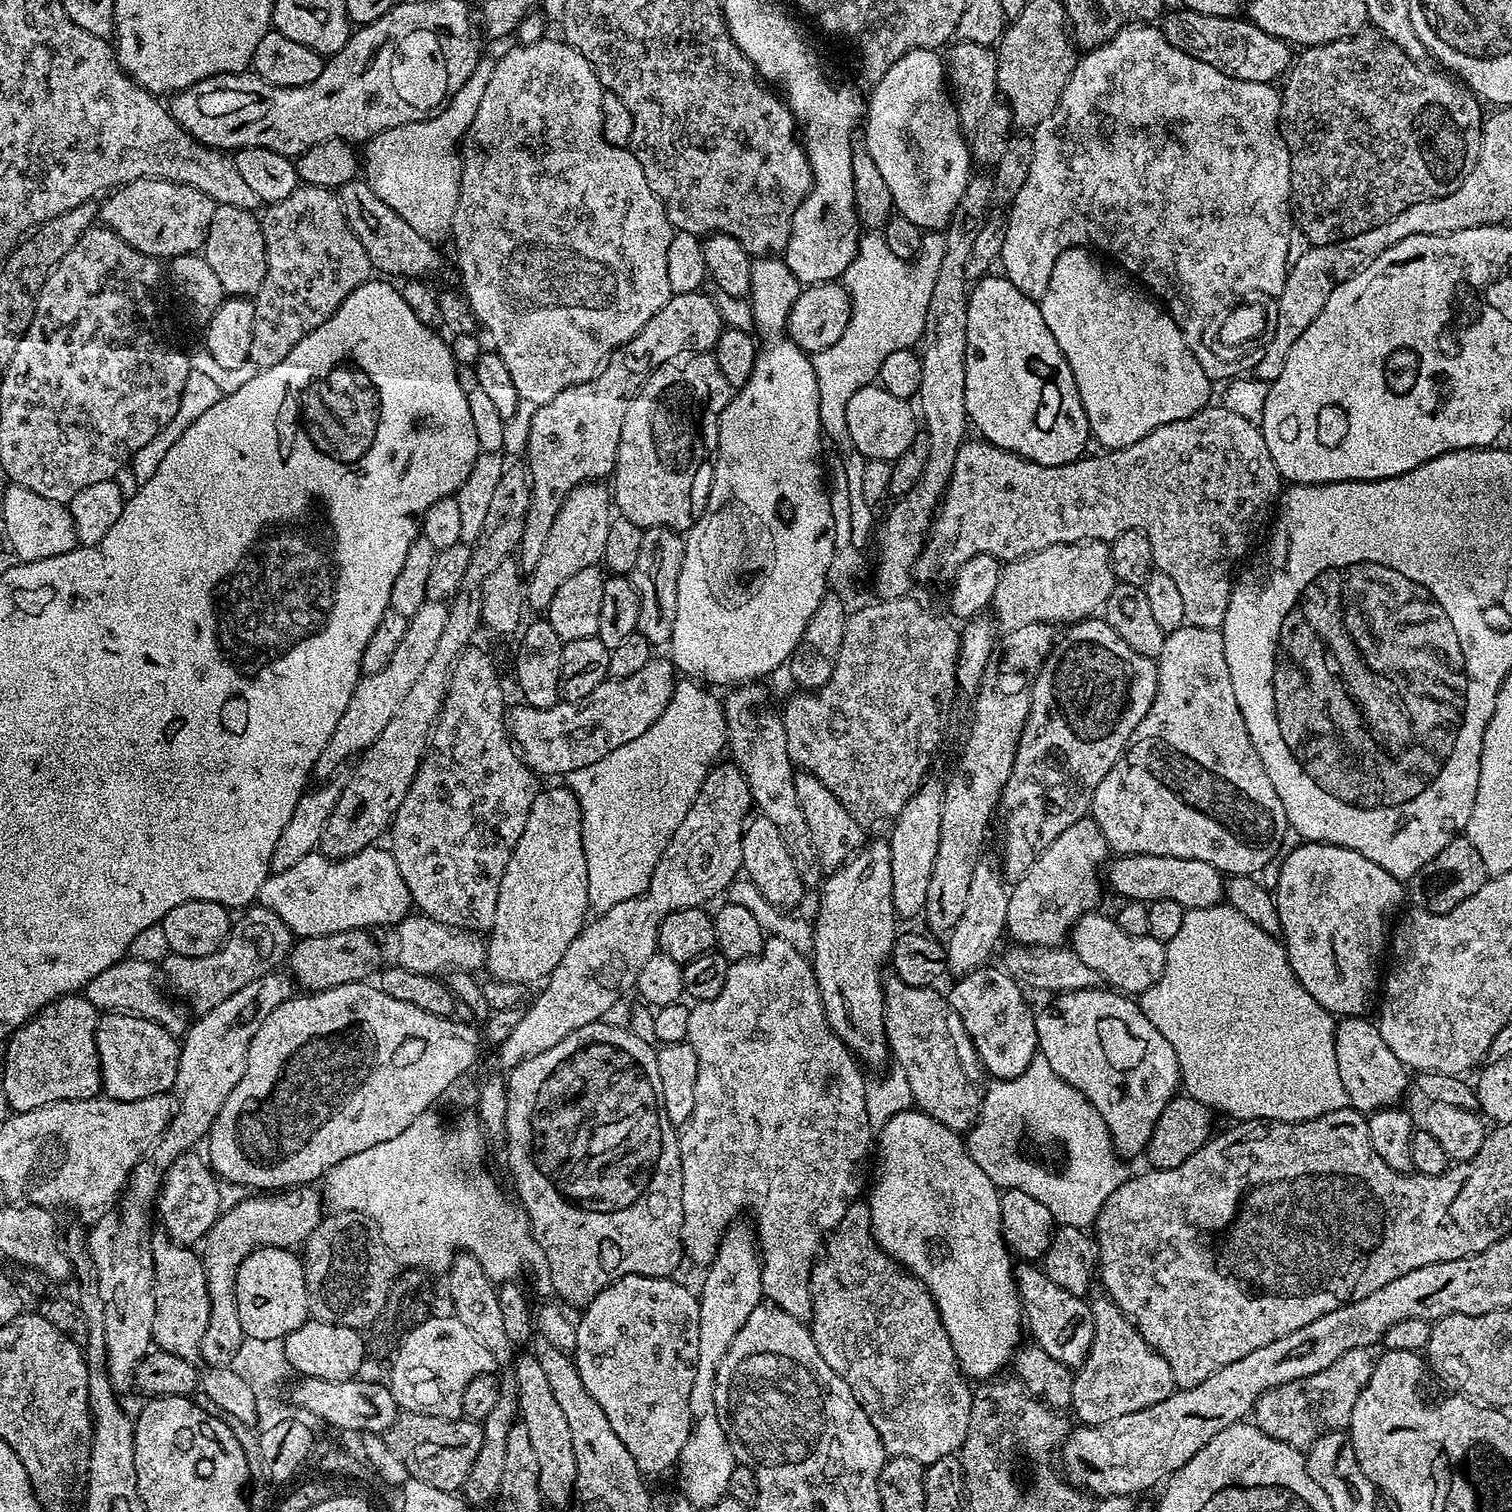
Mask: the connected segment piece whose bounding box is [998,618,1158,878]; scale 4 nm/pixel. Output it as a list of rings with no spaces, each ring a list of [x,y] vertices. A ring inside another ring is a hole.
[[[1089,618],[1086,620],[1077,620],[1071,625],[1072,628],[1064,637],[1057,639],[1053,643],[1052,651],[1044,657],[1044,663],[1040,665],[1036,675],[1032,678],[1032,697],[1030,698],[1030,712],[1026,718],[1026,724],[1020,735],[1018,750],[1014,758],[1014,766],[1010,770],[1010,778],[1006,778],[1006,786],[1000,795],[998,805],[998,824],[1004,827],[1004,864],[1002,863],[1002,872],[1005,877],[1019,878],[1024,875],[1026,870],[1035,862],[1036,856],[1066,830],[1066,826],[1074,826],[1074,822],[1085,819],[1089,815],[1092,807],[1092,795],[1094,790],[1098,790],[1098,782],[1106,778],[1106,770],[1114,766],[1114,762],[1123,754],[1124,748],[1130,742],[1130,734],[1146,718],[1150,706],[1154,702],[1154,694],[1158,690],[1158,674],[1156,673],[1156,661],[1153,657],[1134,654],[1114,630],[1102,618]]]

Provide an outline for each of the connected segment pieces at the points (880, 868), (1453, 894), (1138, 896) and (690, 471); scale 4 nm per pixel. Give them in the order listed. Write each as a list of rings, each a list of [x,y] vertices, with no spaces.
[[[869,839],[864,847],[860,849],[856,855],[852,856],[844,863],[841,868],[835,869],[831,873],[832,876],[828,881],[823,881],[824,889],[820,892],[820,909],[816,912],[816,920],[812,924],[812,950],[810,953],[810,963],[812,966],[812,973],[816,976],[816,985],[820,991],[822,998],[822,1006],[824,1013],[828,1019],[828,1025],[834,1030],[836,1037],[848,1048],[849,1052],[856,1057],[861,1065],[867,1066],[869,1064],[872,1068],[880,1068],[884,1063],[889,1063],[890,1049],[888,1047],[888,1038],[886,1030],[884,1029],[884,986],[882,983],[882,975],[880,976],[880,967],[889,963],[892,947],[898,935],[898,917],[894,910],[894,881],[890,879],[890,846],[887,839],[881,840]]]
[[[1461,834],[1455,836],[1446,846],[1442,846],[1442,850],[1438,850],[1438,854],[1434,854],[1434,858],[1430,858],[1426,866],[1422,866],[1422,870],[1415,872],[1406,881],[1406,896],[1410,904],[1412,900],[1413,909],[1442,914],[1466,902],[1470,894],[1478,894],[1478,890],[1482,890],[1482,886],[1489,878],[1490,873],[1482,862],[1482,854],[1474,850],[1467,835]]]
[[[1158,854],[1117,855],[1115,859],[1107,865],[1106,884],[1118,895],[1124,896],[1120,898],[1125,901],[1169,900],[1178,902],[1187,910],[1209,908],[1224,900],[1225,877],[1214,866],[1210,866],[1210,862],[1198,862],[1198,858],[1170,858]]]
[[[688,352],[685,356],[670,358],[662,366],[658,366],[648,376],[647,382],[640,388],[637,394],[630,402],[626,410],[626,418],[622,418],[622,438],[618,438],[618,454],[616,455],[616,470],[610,477],[610,492],[614,497],[614,504],[618,509],[619,515],[626,517],[630,522],[637,524],[639,528],[670,528],[674,532],[681,534],[687,533],[688,529],[695,523],[699,515],[700,508],[698,500],[696,504],[696,490],[700,476],[714,464],[714,453],[718,446],[718,430],[720,429],[720,415],[722,410],[727,406],[728,401],[732,399],[734,389],[722,378],[722,370],[718,370],[718,362],[712,352]]]

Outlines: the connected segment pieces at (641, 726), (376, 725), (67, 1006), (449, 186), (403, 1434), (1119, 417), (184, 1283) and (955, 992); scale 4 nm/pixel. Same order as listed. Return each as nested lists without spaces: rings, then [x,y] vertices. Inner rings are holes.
[[[653,658],[630,678],[602,681],[579,702],[555,704],[553,708],[509,707],[506,723],[515,747],[537,777],[567,777],[569,772],[598,762],[606,754],[634,742],[658,720],[668,705],[674,687],[671,659]]]
[[[429,599],[425,600],[424,605],[413,616],[408,617],[408,629],[402,634],[402,640],[395,647],[390,662],[386,662],[386,666],[374,674],[361,675],[354,686],[350,704],[346,706],[342,718],[338,718],[338,726],[328,745],[320,751],[320,756],[316,759],[315,775],[324,776],[320,778],[335,777],[332,775],[343,760],[351,761],[353,757],[372,745],[378,734],[382,734],[382,730],[386,730],[386,722],[394,718],[394,710],[398,710],[400,700],[406,698],[410,686],[418,682],[422,666],[430,662],[434,646],[438,646],[438,637],[442,635],[442,630],[446,630],[447,617],[448,604],[442,600]]]
[[[82,994],[59,996],[8,1037],[4,1048],[6,1102],[13,1113],[29,1112],[63,1100],[94,1100],[101,1095],[100,1059],[96,1045],[98,1009]]]
[[[480,59],[474,74],[428,119],[391,128],[367,141],[368,157],[365,160],[363,157],[362,172],[368,185],[394,214],[406,218],[418,234],[436,238],[439,232],[447,233],[452,227],[460,189],[462,141],[470,122],[474,122],[474,114],[478,114],[492,66],[491,59]]]
[[[404,1412],[397,1415],[396,1421],[383,1433],[383,1437],[402,1466],[406,1466],[409,1477],[420,1479],[440,1490],[459,1493],[482,1448],[483,1427],[467,1418],[447,1420],[430,1414]]]
[[[1084,246],[1071,248],[1058,254],[1058,262],[1054,262],[1054,271],[1050,274],[1050,286],[1046,286],[1046,294],[1038,303],[1042,310],[1042,318],[1046,318],[1046,326],[1050,326],[1050,334],[1054,334],[1054,342],[1058,342],[1058,350],[1062,350],[1066,362],[1070,362],[1074,382],[1078,386],[1078,394],[1082,398],[1082,406],[1086,410],[1091,439],[1101,449],[1111,450],[1130,446],[1134,442],[1138,442],[1138,438],[1146,438],[1146,434],[1150,434],[1150,430],[1154,430],[1158,426],[1166,426],[1170,422],[1190,418],[1201,412],[1202,409],[1209,407],[1211,400],[1208,399],[1212,396],[1211,382],[1213,383],[1213,381],[1210,379],[1208,371],[1198,362],[1198,358],[1194,358],[1190,346],[1186,346],[1186,338],[1182,338],[1182,330],[1178,330],[1174,318],[1166,311],[1164,305],[1149,295],[1143,287],[1138,286],[1137,281],[1127,272],[1116,266],[1107,268],[1099,259],[1103,260],[1095,251]]]
[[[167,1234],[152,1237],[156,1313],[152,1338],[162,1352],[180,1352],[180,1316],[188,1316],[188,1336],[196,1336],[196,1316],[211,1318],[208,1284],[204,1281],[204,1261],[187,1244],[175,1244]]]
[[[985,966],[959,977],[946,999],[955,1019],[956,1016],[960,1019],[965,1034],[972,1039],[989,1077],[1013,1080],[1028,1069],[1030,1062],[1038,1055],[1040,1043],[1036,1033],[1036,1017],[1024,1001],[1025,989],[1009,978],[1007,972],[992,967]]]

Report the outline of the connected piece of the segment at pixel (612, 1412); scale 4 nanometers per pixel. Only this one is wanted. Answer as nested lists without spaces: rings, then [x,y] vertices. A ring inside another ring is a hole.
[[[623,1276],[610,1286],[603,1288],[600,1293],[583,1309],[580,1318],[575,1321],[577,1330],[577,1348],[574,1353],[576,1369],[582,1378],[582,1386],[590,1390],[590,1398],[602,1406],[610,1426],[614,1426],[614,1434],[622,1438],[626,1450],[630,1450],[630,1458],[640,1468],[641,1472],[664,1472],[675,1465],[682,1454],[682,1446],[686,1446],[686,1438],[692,1433],[694,1414],[690,1410],[690,1392],[694,1390],[694,1376],[698,1366],[698,1326],[700,1325],[700,1302],[695,1291],[692,1292],[684,1284],[679,1284],[676,1278],[667,1276]]]

